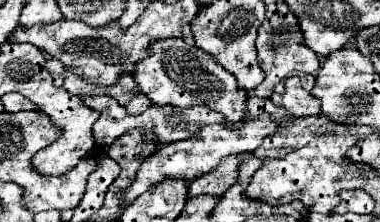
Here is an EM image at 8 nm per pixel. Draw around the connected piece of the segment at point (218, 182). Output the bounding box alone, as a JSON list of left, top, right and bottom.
[189,157,237,197]

